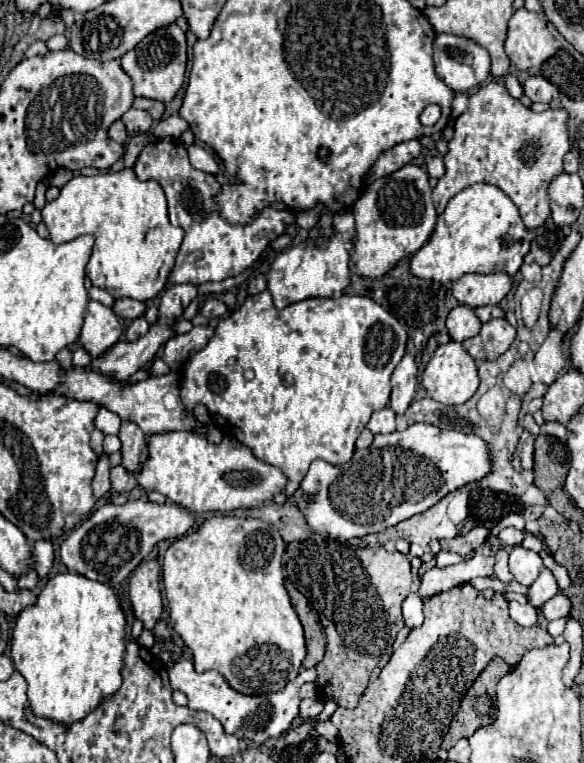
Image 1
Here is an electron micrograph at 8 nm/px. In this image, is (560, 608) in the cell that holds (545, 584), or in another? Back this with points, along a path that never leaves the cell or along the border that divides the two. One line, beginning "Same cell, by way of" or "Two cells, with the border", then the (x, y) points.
Two cells, with the border (542, 609), (543, 606), (547, 603), (547, 600), (553, 598), (553, 596), (555, 596), (555, 594), (557, 594), (557, 592), (560, 591)

